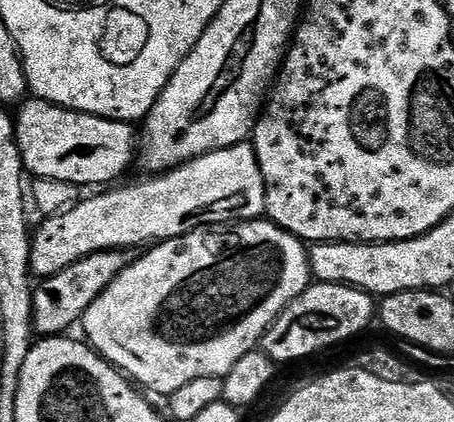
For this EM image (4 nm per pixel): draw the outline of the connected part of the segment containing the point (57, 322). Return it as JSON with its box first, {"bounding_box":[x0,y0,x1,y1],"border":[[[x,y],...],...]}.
{"bounding_box":[33,248,135,338],"border":[[[124,248],[96,252],[83,257],[79,262],[67,266],[54,276],[44,277],[33,289],[33,330],[38,337],[48,338],[68,333],[73,323],[84,317],[86,310],[111,286],[111,282],[135,259],[132,251]]]}

